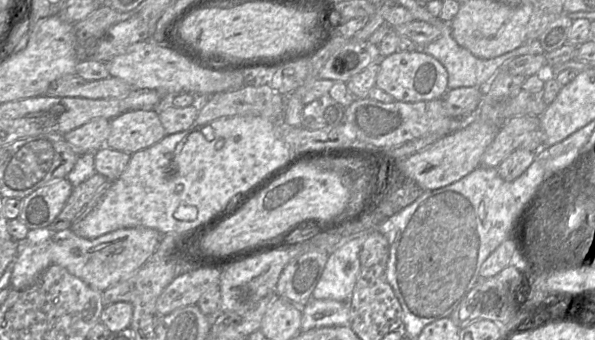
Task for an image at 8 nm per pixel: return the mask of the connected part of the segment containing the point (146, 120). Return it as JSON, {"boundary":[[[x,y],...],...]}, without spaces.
{"boundary":[[[158,108],[131,110],[110,120],[110,134],[105,145],[132,155],[156,144],[165,136]]]}

